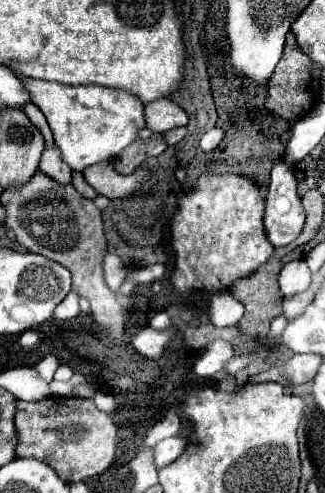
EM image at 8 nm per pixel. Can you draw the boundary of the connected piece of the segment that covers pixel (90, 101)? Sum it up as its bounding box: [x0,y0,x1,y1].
[21,78,145,172]

